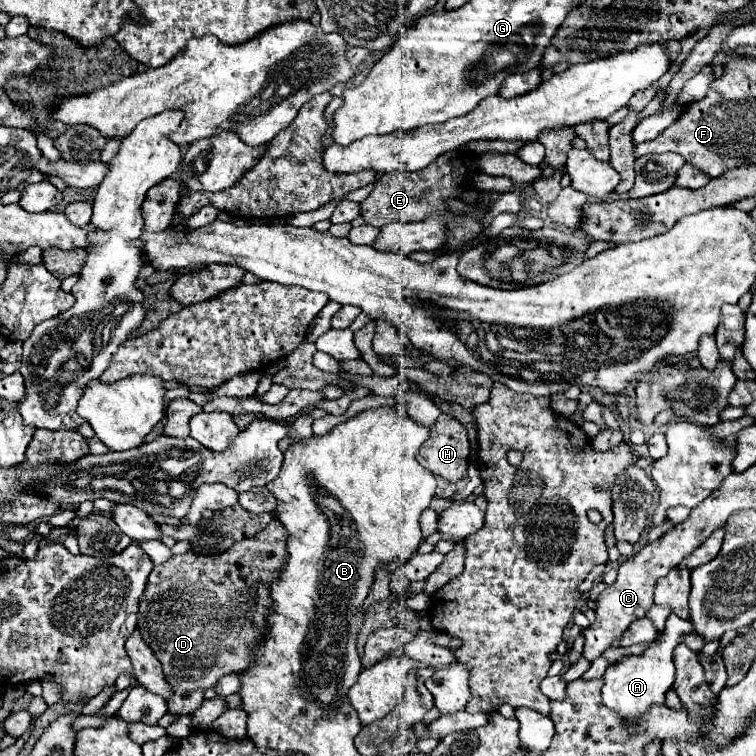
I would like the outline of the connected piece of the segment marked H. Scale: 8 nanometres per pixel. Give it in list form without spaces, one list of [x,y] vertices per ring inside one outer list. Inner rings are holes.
[[[440,413],[436,425],[430,429],[430,439],[422,445],[418,463],[438,477],[458,483],[466,477],[470,443],[464,425],[448,413]]]

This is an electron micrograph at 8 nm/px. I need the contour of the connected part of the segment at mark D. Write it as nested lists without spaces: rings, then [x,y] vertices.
[[[274,519],[264,531],[256,533],[254,537],[250,539],[244,539],[244,541],[238,541],[234,543],[226,553],[222,555],[216,555],[216,557],[210,557],[210,555],[194,555],[192,551],[184,553],[184,555],[176,555],[176,557],[170,557],[166,563],[162,565],[156,565],[148,577],[148,585],[146,585],[146,591],[142,593],[142,599],[140,599],[140,609],[138,609],[138,631],[142,635],[142,639],[152,647],[154,655],[158,657],[158,661],[162,663],[164,667],[164,675],[166,675],[166,681],[172,685],[172,691],[174,695],[168,699],[168,711],[170,713],[178,713],[178,715],[192,715],[204,701],[204,691],[206,689],[212,689],[216,685],[216,681],[222,677],[222,675],[228,675],[228,673],[238,673],[242,669],[246,669],[252,661],[252,653],[254,653],[254,643],[258,643],[258,639],[262,639],[264,635],[264,629],[266,629],[266,617],[270,613],[270,605],[272,605],[272,599],[270,599],[270,589],[268,589],[268,583],[278,577],[278,571],[282,569],[284,565],[284,559],[286,559],[286,531],[282,527],[282,523],[278,519]]]

